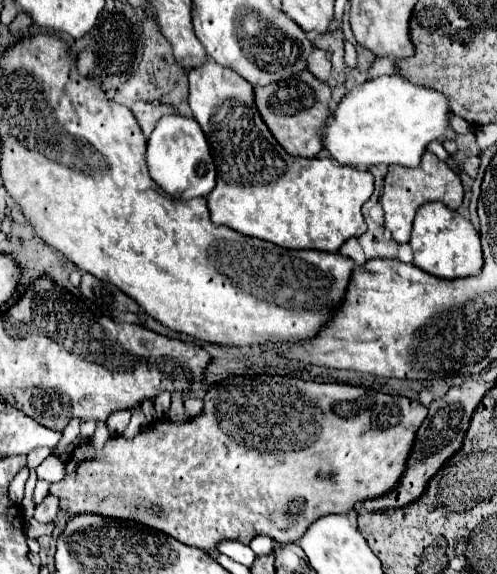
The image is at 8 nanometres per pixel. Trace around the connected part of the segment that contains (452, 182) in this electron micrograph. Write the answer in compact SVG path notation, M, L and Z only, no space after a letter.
M430 151L422 155L422 163L416 169L392 165L388 167L388 175L384 179L384 193L380 197L380 203L384 207L384 217L386 217L386 229L392 233L394 241L408 243L412 221L420 205L428 201L440 201L450 209L458 209L462 205L462 197L464 197L464 189L462 189L460 175L454 173L444 161L440 161Z

